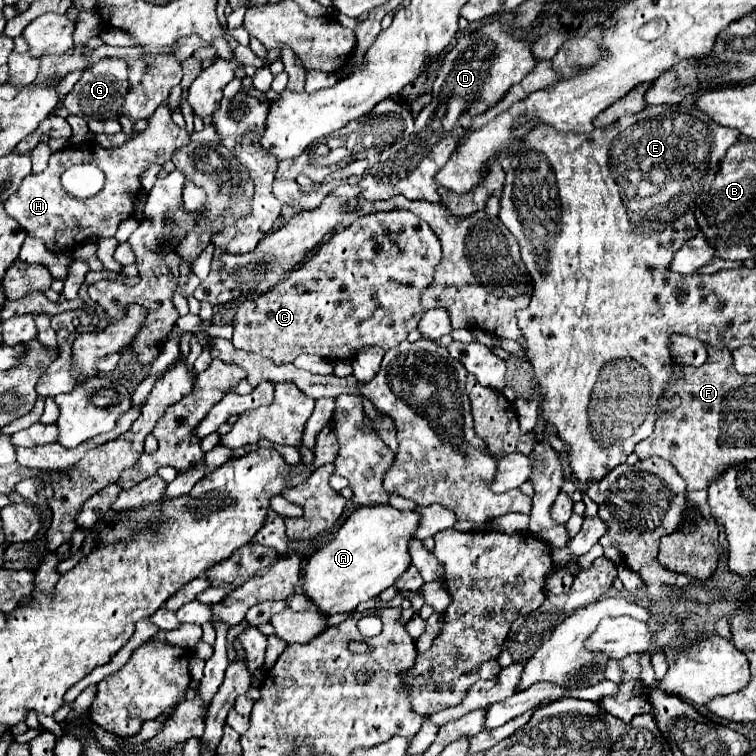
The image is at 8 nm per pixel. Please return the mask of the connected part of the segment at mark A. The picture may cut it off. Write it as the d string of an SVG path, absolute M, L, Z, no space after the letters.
M374 505L374 507L360 507L360 509L356 509L356 511L344 521L344 525L336 531L336 535L334 535L328 543L322 543L322 545L314 551L314 555L308 559L308 563L306 563L306 573L304 573L304 583L302 583L304 595L318 607L320 615L324 615L324 617L330 617L330 615L336 615L336 613L352 613L360 603L364 603L364 601L368 601L368 599L372 599L372 597L378 597L384 589L392 587L394 581L408 569L408 565L410 565L408 543L414 539L414 531L416 531L418 523L420 523L420 513L416 513L416 511L398 511L398 509L390 507L390 505Z

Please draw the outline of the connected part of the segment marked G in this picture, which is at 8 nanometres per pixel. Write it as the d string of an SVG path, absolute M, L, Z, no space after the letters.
M102 59L100 63L82 71L82 77L74 85L74 89L66 95L64 107L84 121L88 119L112 119L118 115L118 109L124 103L124 95L128 91L128 67L122 59Z

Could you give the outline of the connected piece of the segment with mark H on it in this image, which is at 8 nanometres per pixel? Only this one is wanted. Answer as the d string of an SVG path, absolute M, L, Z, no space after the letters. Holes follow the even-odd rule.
M164 101L150 117L148 127L138 137L126 141L120 147L104 149L92 143L88 145L88 149L76 147L76 149L60 149L52 153L50 167L46 167L44 173L30 173L22 181L18 191L6 199L4 203L6 213L12 215L28 235L44 239L48 251L52 253L62 253L94 237L98 239L112 237L118 223L122 219L128 219L134 209L134 199L140 191L140 175L154 163L164 165L166 161L170 161L176 147L184 147L188 143L190 143L188 131L178 127L172 121L172 109L168 101ZM74 163L94 163L104 171L106 183L94 197L76 199L64 191L60 183L60 175Z

